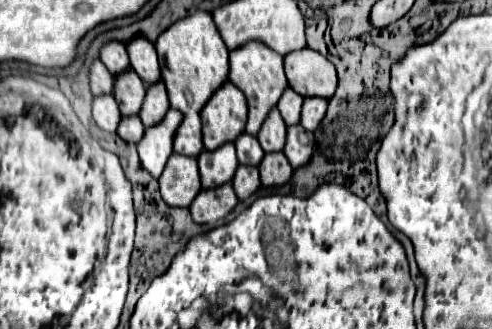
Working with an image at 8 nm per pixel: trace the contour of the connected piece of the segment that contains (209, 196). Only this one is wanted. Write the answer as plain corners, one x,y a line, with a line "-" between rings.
223,185
217,189
201,191
195,201
191,203
189,211
193,215
193,221
199,225
205,223
217,223
223,217
227,217
237,207
237,195
231,185

